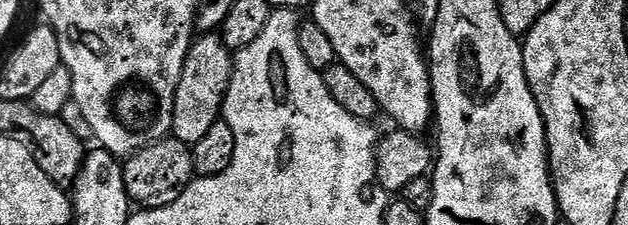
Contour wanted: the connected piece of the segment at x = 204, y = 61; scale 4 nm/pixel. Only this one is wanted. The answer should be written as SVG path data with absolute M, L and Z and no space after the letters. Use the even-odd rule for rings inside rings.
M220 33L194 37L179 76L179 88L175 88L172 137L176 141L192 148L203 140L211 124L222 121L225 97L233 79L233 59L234 55L223 44Z

